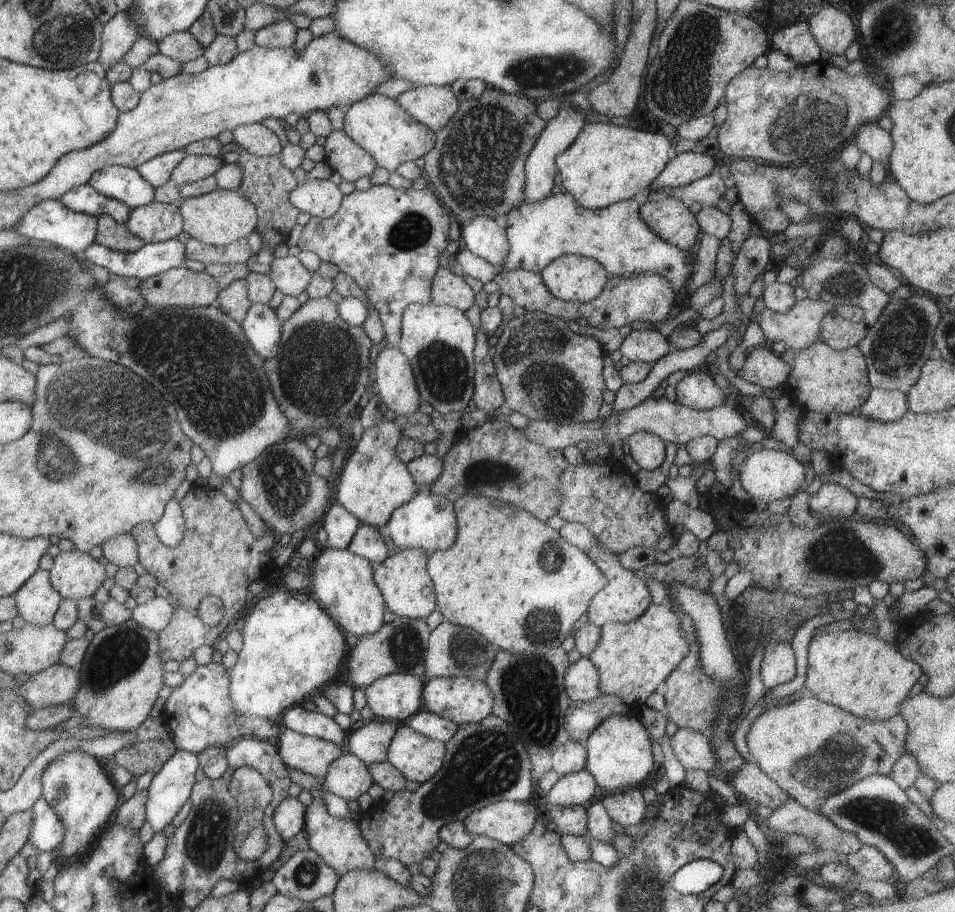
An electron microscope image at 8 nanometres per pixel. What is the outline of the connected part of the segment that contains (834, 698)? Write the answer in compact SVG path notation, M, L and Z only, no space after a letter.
M857 629L812 635L804 686L812 695L845 712L870 721L884 721L898 714L899 703L922 670L891 643Z

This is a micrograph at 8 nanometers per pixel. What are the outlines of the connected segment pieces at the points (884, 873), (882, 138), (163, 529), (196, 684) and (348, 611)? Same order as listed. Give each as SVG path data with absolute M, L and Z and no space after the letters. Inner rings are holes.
M861 845L857 852L847 855L846 864L859 877L870 881L887 881L895 875L891 863L875 847Z
M876 122L863 123L855 131L852 142L860 151L865 151L873 161L886 164L892 140L890 134L879 128Z
M171 497L164 506L162 515L153 523L157 540L167 548L177 546L184 535L185 523L180 504Z
M209 663L197 665L178 687L172 688L170 696L163 700L162 711L163 718L170 723L171 738L177 749L197 754L212 746L228 747L245 737L266 741L278 736L281 725L266 718L236 713L230 701L229 685L227 669L221 663Z
M320 548L317 556L310 562L311 592L319 600L323 610L332 618L332 621L343 630L344 634L354 634L356 637L375 632L383 624L383 610L385 601L373 580L373 565L366 559L347 549Z

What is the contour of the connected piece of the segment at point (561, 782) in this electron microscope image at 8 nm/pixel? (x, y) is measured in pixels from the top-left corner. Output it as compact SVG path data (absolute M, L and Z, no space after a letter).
M583 768L577 772L559 776L546 794L546 802L547 805L551 803L559 806L586 806L598 796L599 791L594 776L591 776L590 772Z

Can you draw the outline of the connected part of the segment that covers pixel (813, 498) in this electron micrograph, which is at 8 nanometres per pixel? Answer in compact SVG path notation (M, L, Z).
M823 482L815 493L808 496L808 508L833 519L854 517L858 498L847 488L834 482Z

